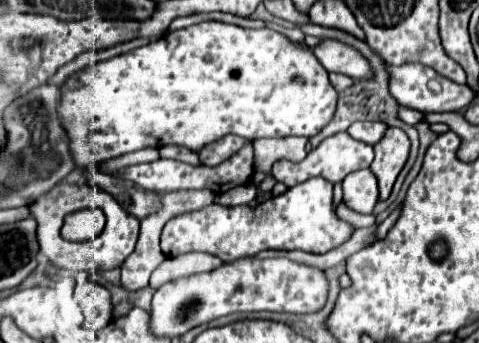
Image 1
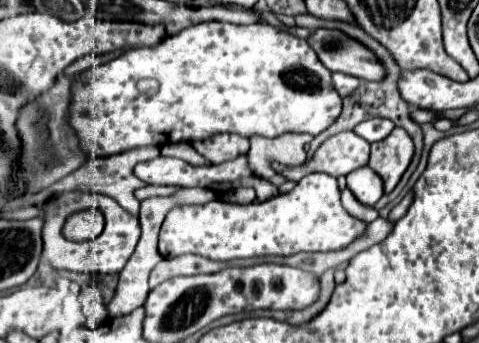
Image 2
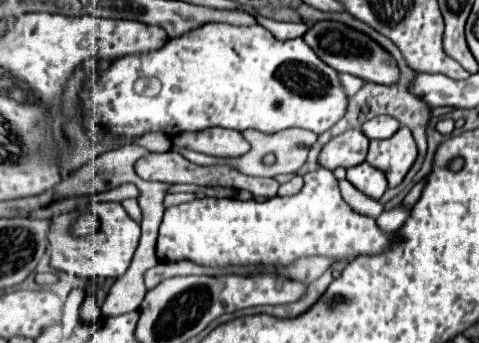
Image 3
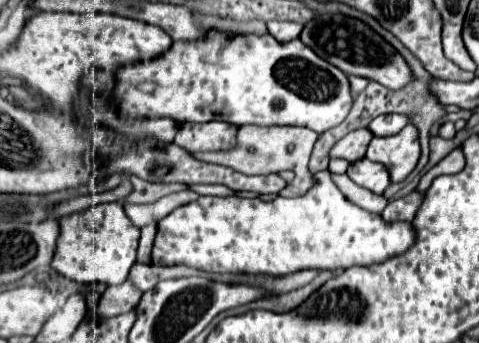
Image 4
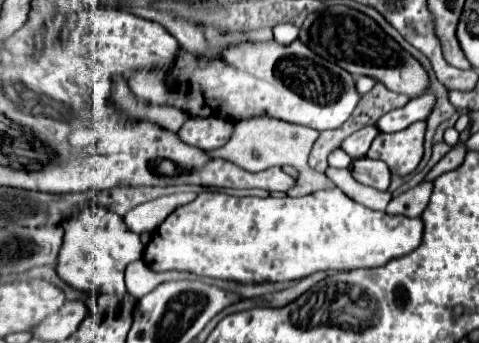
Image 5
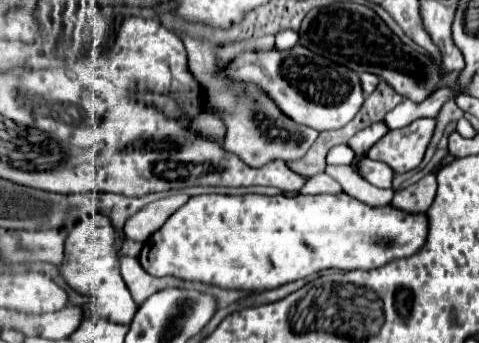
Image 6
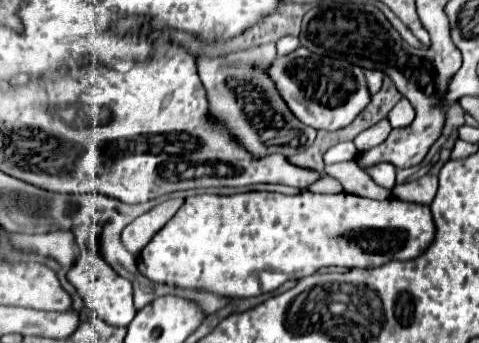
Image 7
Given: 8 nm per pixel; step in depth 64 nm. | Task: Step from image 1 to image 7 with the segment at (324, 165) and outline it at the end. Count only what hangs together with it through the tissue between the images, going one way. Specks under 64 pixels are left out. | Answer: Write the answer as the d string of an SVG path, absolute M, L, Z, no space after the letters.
M380 120L376 126L372 126L372 128L364 130L364 132L360 132L360 134L354 138L354 144L356 144L358 152L370 150L370 148L382 144L382 142L388 138L390 130L392 130L390 122L388 122L388 120Z

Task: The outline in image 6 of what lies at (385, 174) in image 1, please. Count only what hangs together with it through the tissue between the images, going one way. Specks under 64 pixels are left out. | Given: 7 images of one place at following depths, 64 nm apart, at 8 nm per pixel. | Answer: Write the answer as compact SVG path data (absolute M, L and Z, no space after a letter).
M434 118L414 120L406 128L390 130L382 140L378 140L370 148L366 156L370 160L386 162L398 174L408 172L422 162L424 152L434 136L434 128L436 128Z

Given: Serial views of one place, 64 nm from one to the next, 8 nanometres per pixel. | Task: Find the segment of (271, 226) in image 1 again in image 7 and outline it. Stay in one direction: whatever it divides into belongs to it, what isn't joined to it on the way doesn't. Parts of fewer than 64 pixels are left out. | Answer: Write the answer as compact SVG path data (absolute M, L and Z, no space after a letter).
M304 190L304 192L294 194L294 196L278 194L278 192L246 192L246 194L232 194L232 196L200 194L200 196L186 198L182 208L176 212L176 216L160 232L156 232L156 236L148 242L148 248L144 248L144 252L140 252L140 256L136 258L136 264L138 264L140 274L146 276L148 280L156 282L156 284L168 284L168 286L176 286L176 288L192 288L192 290L198 290L198 292L212 292L212 294L226 296L226 298L252 298L252 296L260 296L260 294L266 294L266 292L274 292L284 282L310 276L324 266L376 268L376 266L388 264L392 260L412 260L412 258L420 256L432 244L434 236L436 236L436 224L432 220L430 206L404 202L396 196L390 196L386 200L370 200L370 198L362 198L362 196L354 196L354 194L346 194L346 192L316 194L316 192L310 192L310 190Z

